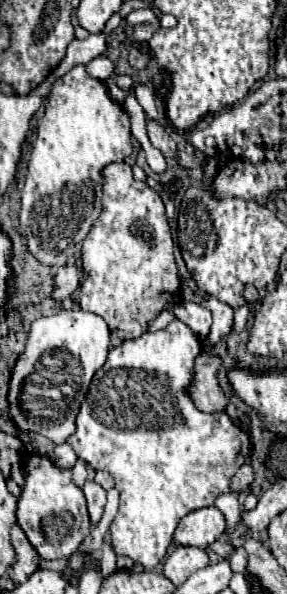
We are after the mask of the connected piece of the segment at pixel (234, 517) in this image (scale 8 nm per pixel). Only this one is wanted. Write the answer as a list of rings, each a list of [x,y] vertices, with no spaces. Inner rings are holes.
[[[229,492],[229,494],[223,494],[215,500],[215,506],[223,512],[223,516],[227,518],[227,537],[233,532],[233,528],[239,524],[239,494],[237,492]]]

